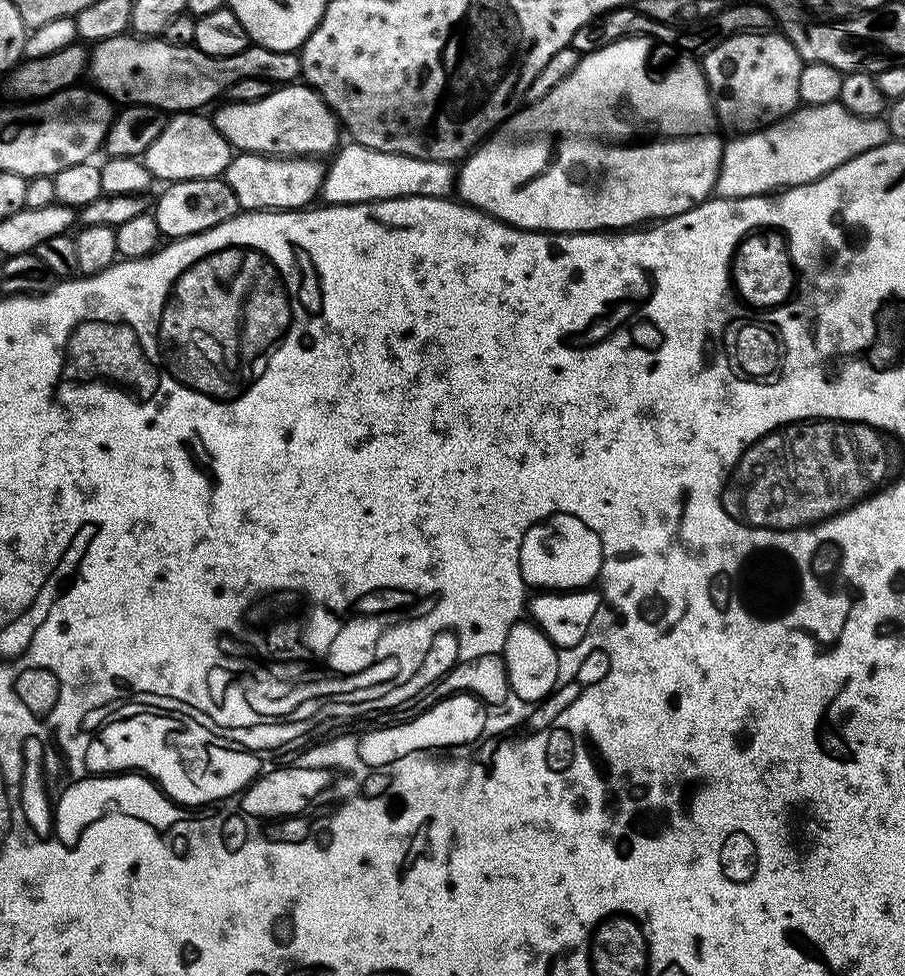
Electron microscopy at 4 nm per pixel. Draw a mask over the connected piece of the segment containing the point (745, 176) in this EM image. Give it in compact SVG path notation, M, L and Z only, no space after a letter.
M839 102L813 108L804 106L777 124L770 124L759 132L737 135L732 141L727 141L715 191L721 197L737 200L809 184L858 154L877 148L889 136L888 125L883 119L863 120L861 116L847 112Z

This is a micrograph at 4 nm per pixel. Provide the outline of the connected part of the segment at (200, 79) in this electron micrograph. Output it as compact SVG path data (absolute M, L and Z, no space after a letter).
M121 34L95 41L91 45L90 55L86 60L86 72L97 89L105 96L121 105L145 104L151 108L175 114L203 109L203 104L211 102L215 96L223 97L228 87L242 78L263 76L277 78L296 78L300 76L300 57L296 52L272 52L268 48L249 46L233 56L207 56L201 48L187 44L172 44L163 38L141 38L135 34Z

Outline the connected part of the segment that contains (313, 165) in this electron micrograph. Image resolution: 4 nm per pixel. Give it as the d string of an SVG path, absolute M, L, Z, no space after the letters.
M259 154L233 155L230 166L224 171L223 181L234 190L237 205L250 212L267 212L269 210L304 210L313 203L312 200L321 191L326 175L325 165L316 158L281 158Z

